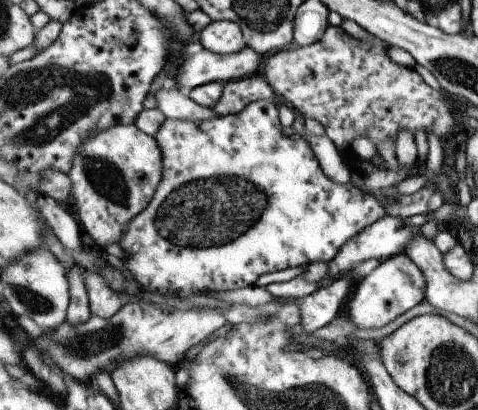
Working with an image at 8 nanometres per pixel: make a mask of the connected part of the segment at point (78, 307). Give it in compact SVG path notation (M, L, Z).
M74 262L67 273L71 286L71 302L67 314L67 322L72 326L80 326L88 322L93 315L90 312L90 300L88 300L88 290L86 281L82 276L82 267Z

